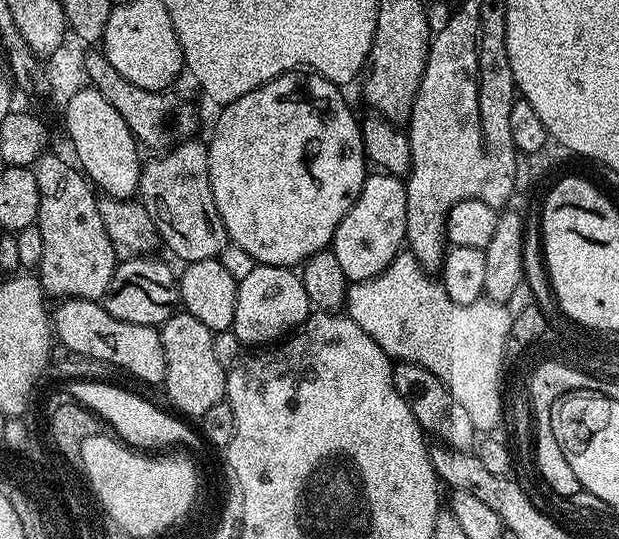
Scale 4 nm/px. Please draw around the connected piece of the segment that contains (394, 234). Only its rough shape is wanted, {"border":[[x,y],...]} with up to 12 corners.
{"border":[[365,175],[330,251],[350,282],[405,247],[406,184]]}

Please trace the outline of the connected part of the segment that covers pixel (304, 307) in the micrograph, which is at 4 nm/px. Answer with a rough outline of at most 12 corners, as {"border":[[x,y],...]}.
{"border":[[256,264],[231,331],[272,346],[310,315],[299,271]]}

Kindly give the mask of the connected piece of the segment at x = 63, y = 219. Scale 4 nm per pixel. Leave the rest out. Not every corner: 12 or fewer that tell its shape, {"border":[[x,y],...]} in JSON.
{"border":[[41,156],[49,297],[99,301],[118,259],[83,171]]}

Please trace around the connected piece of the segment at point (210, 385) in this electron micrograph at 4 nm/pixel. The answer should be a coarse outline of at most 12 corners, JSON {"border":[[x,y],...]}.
{"border":[[180,310],[158,331],[162,387],[181,417],[203,418],[228,390],[212,329]]}

